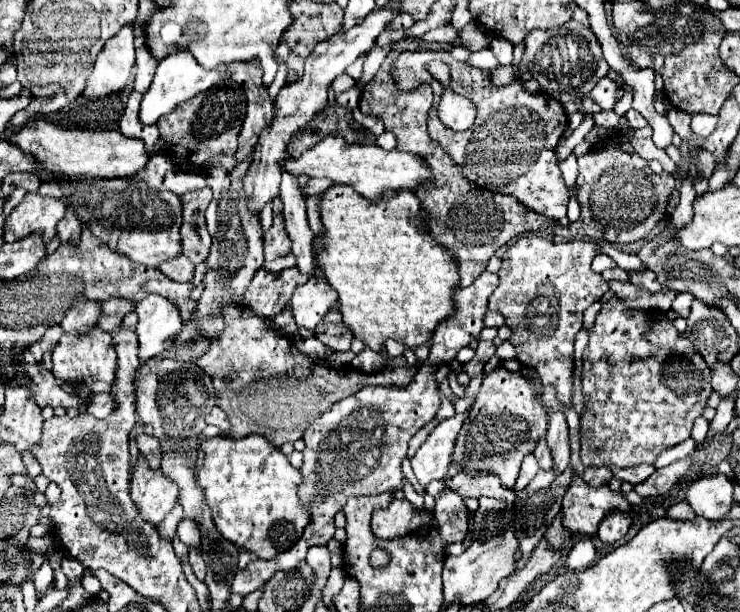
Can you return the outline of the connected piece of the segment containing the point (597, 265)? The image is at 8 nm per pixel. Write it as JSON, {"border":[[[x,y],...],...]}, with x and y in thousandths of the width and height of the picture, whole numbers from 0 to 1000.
{"border":[[[815,415],[807,417],[799,431],[800,441],[808,448],[815,446],[819,440],[830,438],[832,435],[832,430],[826,420]]]}

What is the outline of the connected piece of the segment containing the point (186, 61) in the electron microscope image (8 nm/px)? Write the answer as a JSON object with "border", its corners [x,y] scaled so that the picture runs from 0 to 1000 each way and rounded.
{"border":[[[239,85],[234,92],[226,92],[223,98],[215,101],[212,118],[207,124],[207,134],[193,157],[193,167],[191,167],[191,176],[188,176],[188,196],[193,203],[212,203],[215,190],[231,183],[242,167],[250,167],[250,163],[266,157],[269,150],[282,147],[285,141],[301,134],[301,129],[305,129],[305,123],[301,126],[301,121],[296,121],[293,114],[272,111],[258,85]]]}

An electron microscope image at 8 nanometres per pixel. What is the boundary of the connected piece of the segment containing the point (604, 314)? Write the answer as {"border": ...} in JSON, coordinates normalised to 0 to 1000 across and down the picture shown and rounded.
{"border":[[[826,487],[815,497],[804,533],[796,539],[796,562],[788,575],[785,611],[785,634],[791,647],[791,673],[785,680],[785,755],[791,765],[853,765],[869,755],[882,758],[896,735],[915,729],[934,712],[936,686],[947,680],[955,663],[955,650],[964,641],[958,634],[958,601],[939,565],[928,552],[918,552],[912,572],[877,562],[869,552],[874,520],[874,510],[845,503],[839,490]]]}

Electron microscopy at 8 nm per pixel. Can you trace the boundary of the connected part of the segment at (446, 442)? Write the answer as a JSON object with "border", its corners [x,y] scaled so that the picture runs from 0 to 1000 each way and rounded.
{"border":[[[631,673],[615,676],[612,683],[593,690],[588,696],[588,703],[580,709],[580,716],[574,719],[574,725],[555,748],[561,781],[572,797],[582,784],[601,781],[604,765],[609,758],[615,716],[618,716],[618,706],[623,703],[623,693],[628,690],[628,683],[631,683]]]}

